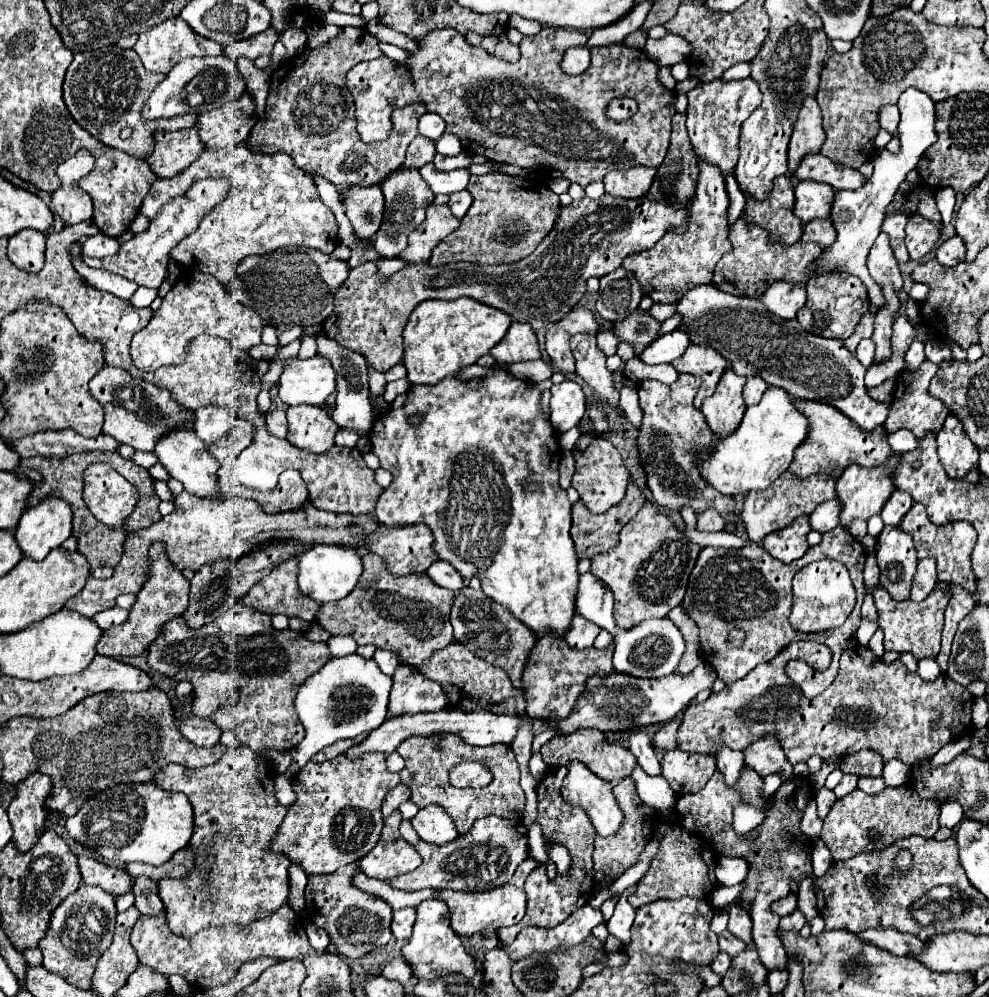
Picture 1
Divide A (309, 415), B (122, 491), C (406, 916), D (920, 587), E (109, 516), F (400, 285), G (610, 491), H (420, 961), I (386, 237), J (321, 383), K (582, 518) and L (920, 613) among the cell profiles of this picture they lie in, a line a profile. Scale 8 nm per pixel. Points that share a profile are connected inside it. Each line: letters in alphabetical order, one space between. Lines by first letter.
A
B E
C
D
F
G
H
I
J
K
L

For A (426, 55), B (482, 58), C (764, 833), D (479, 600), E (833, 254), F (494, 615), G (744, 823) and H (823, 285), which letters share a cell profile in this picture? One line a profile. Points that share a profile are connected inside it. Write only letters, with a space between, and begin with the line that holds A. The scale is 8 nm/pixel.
A B
C
D F
E
G
H

